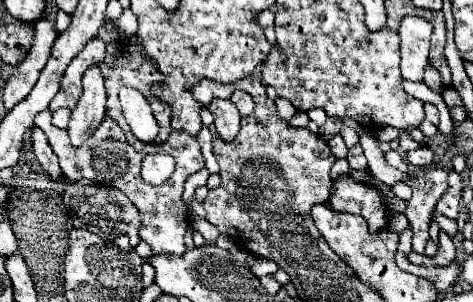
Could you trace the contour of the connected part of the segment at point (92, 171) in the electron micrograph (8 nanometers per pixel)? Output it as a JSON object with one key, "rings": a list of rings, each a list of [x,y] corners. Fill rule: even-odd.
{"rings":[[[50,110],[40,112],[36,116],[34,124],[48,136],[50,146],[56,152],[56,156],[60,160],[60,168],[62,168],[62,172],[64,172],[64,176],[68,180],[88,178],[88,180],[94,180],[94,182],[100,182],[100,184],[116,186],[118,190],[122,190],[132,200],[132,204],[140,210],[140,216],[142,216],[140,238],[146,244],[150,244],[154,254],[176,254],[176,256],[182,256],[186,252],[184,234],[188,230],[190,210],[182,202],[182,190],[184,190],[184,182],[188,180],[188,176],[192,176],[194,172],[204,168],[204,158],[200,154],[200,146],[198,146],[194,136],[190,136],[188,132],[174,130],[164,144],[154,146],[156,152],[164,152],[164,154],[174,156],[176,170],[174,170],[172,178],[166,180],[166,184],[150,186],[140,178],[140,162],[146,156],[146,152],[142,150],[140,154],[134,154],[134,148],[128,144],[122,128],[110,116],[104,116],[104,120],[98,126],[98,130],[94,130],[94,136],[90,136],[90,140],[86,140],[86,144],[82,144],[78,148],[74,148],[70,144],[70,136],[68,136],[66,128],[62,128],[62,130],[54,128]]]}

